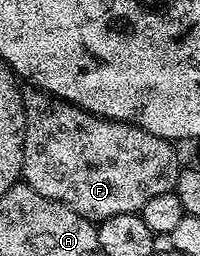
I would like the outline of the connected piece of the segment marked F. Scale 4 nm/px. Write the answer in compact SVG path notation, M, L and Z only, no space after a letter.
M28 89L24 91L24 112L26 129L24 130L24 174L23 182L30 189L50 197L78 213L82 217L99 221L118 217L122 213L137 214L158 193L176 190L178 173L182 162L169 140L154 137L141 127L131 127L129 123L119 123L113 119L103 119L91 115L61 99L47 95L45 91Z

